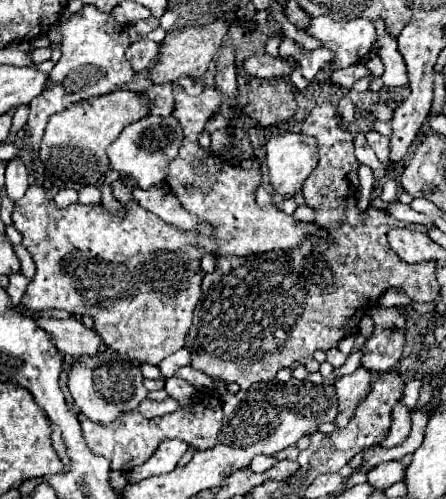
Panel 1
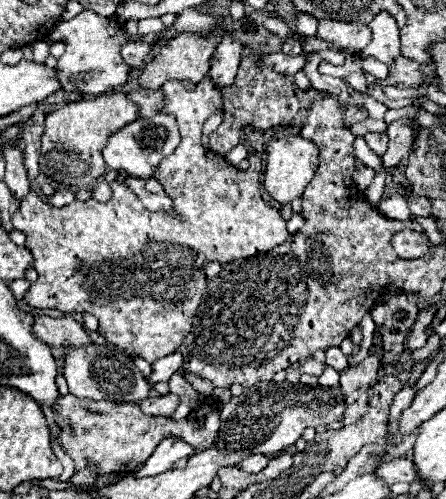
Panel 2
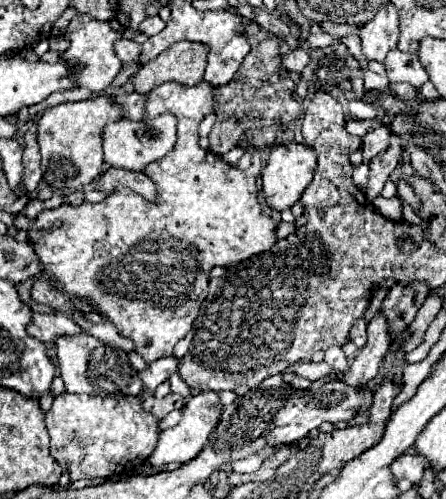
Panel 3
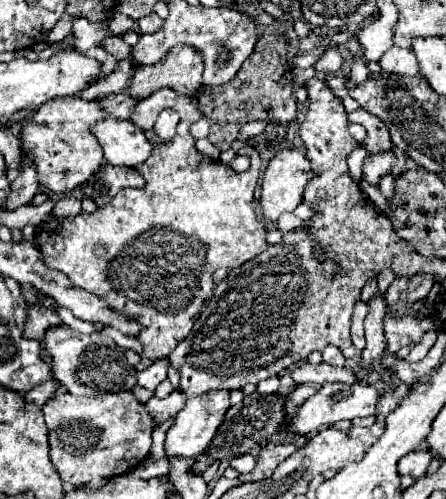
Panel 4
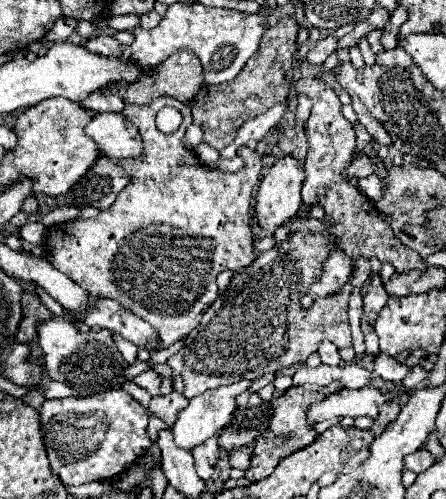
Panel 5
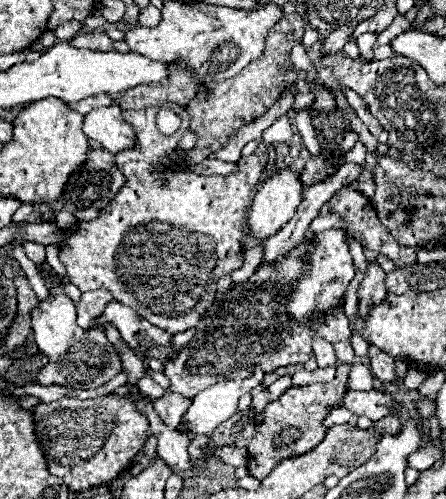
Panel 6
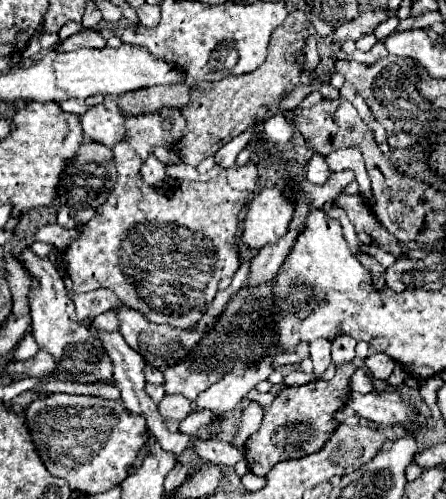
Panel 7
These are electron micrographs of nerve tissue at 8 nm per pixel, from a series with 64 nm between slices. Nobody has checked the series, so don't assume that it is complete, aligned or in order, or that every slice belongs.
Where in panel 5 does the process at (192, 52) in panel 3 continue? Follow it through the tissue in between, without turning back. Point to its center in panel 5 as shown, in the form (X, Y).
(181, 76)

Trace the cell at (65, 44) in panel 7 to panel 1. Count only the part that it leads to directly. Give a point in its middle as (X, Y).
(142, 53)

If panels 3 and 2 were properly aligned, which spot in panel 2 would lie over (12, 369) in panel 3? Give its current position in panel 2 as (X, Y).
(12, 369)

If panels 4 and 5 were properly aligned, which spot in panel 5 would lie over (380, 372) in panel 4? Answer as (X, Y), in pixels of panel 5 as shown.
(380, 372)

